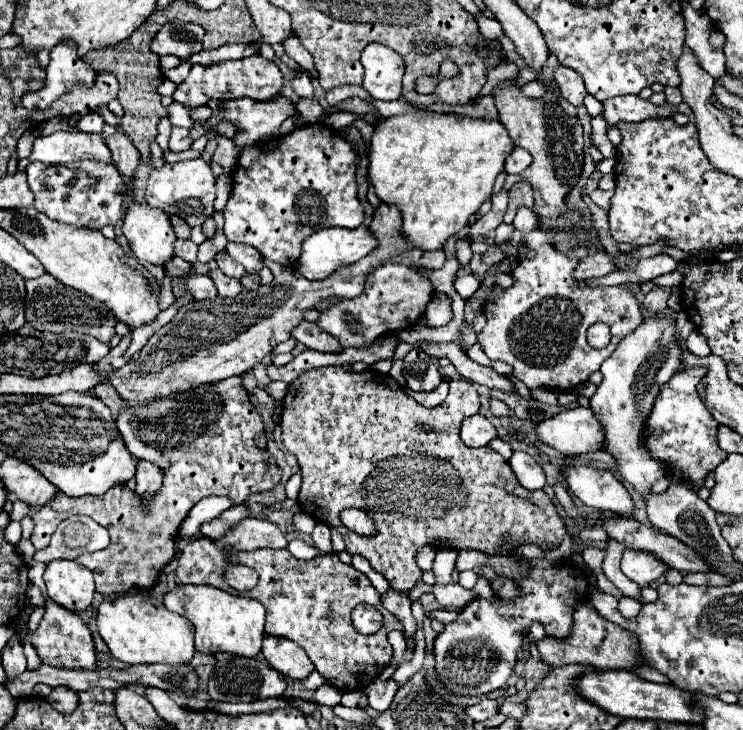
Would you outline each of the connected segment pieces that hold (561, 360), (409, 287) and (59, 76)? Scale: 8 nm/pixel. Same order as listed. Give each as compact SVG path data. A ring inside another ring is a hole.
M537 228L521 240L517 260L517 266L511 270L513 286L505 288L499 298L493 298L483 306L487 324L477 334L477 342L481 344L489 360L501 360L513 366L513 374L529 388L545 386L557 390L573 390L579 384L587 382L589 376L599 370L603 360L613 354L617 342L641 324L643 316L639 310L639 302L627 286L587 286L583 280L575 280L573 272L579 264L579 258L561 254L553 246L553 238L549 238L545 230ZM527 250L533 250L535 258L525 258ZM595 322L605 322L611 326L611 342L605 348L591 348L585 340L587 328Z
M387 262L367 276L365 290L357 298L339 300L331 304L325 312L319 314L315 324L325 332L329 332L331 336L335 336L343 348L359 348L371 344L371 340L379 336L395 334L399 330L413 326L425 314L431 296L433 296L433 286L427 276L419 274L415 268L407 268L397 262ZM345 312L351 312L361 322L361 330L357 334L353 334L349 324L345 322Z
M65 40L51 50L45 88L23 96L23 106L31 110L43 110L61 94L65 94L73 84L93 84L95 76L95 70L89 64L83 64L81 56L77 56L75 44L71 44L71 40Z

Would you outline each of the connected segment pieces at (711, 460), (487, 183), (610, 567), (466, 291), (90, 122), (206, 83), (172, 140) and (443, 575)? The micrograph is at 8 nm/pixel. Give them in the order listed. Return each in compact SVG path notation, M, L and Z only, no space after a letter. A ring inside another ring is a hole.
M703 366L687 368L677 372L667 384L663 384L659 396L655 398L651 414L647 416L647 434L643 434L643 446L647 448L647 452L663 462L669 474L679 480L691 482L695 490L699 490L707 474L727 458L727 454L717 446L719 424L697 392L697 384L703 380L703 374L707 374L707 368Z
M419 112L397 114L375 126L369 178L377 198L401 210L407 246L439 250L491 198L495 178L503 172L505 158L513 148L515 144L499 120Z
M607 540L607 550L605 550L605 558L603 558L603 572L625 596L631 596L633 600L643 602L641 588L635 582L631 582L619 568L619 560L621 560L623 552L625 552L625 548L615 544L615 540Z
M465 274L465 276L459 276L455 280L455 290L465 300L469 300L475 294L477 288L479 288L479 282L477 282L477 278L473 274Z
M85 114L77 122L77 130L87 132L87 134L101 134L103 132L103 118L99 114Z
M255 54L251 58L241 58L241 60L229 60L229 62L217 62L209 66L195 64L191 66L189 76L177 86L173 98L181 102L185 108L193 110L199 106L205 106L211 98L215 100L233 100L233 98L253 98L253 100L269 100L277 96L281 90L283 76L277 68L275 62L263 58L261 54Z
M173 126L171 136L169 136L169 150L171 152L183 152L183 150L189 150L191 144L193 144L193 140L191 140L189 132L185 136L181 136L181 128Z
M439 550L435 560L433 560L433 574L437 584L449 584L451 582L451 572L455 568L457 560L457 550Z

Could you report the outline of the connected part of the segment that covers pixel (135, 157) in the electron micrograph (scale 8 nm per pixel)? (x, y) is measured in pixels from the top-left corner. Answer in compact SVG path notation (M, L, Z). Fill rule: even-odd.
M119 124L115 126L115 130L117 132L113 136L109 136L109 138L105 138L105 142L107 142L107 146L109 146L111 154L113 154L117 170L123 174L125 184L129 184L141 156L139 156L139 150L135 150L131 140L125 136L125 132L123 132L123 128Z

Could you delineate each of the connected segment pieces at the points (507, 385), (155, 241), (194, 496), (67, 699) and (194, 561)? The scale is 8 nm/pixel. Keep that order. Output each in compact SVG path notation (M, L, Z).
M429 342L425 348L423 348L425 354L433 356L433 358L449 358L451 364L457 368L457 372L467 378L469 382L477 382L477 384L483 384L487 388L495 388L495 390L501 390L501 392L513 392L513 384L497 374L495 370L487 368L487 366L481 366L481 364L475 364L473 360L469 360L467 354L463 354L459 350L457 344L437 344L437 342Z
M135 202L129 204L127 216L123 218L123 236L129 240L129 246L139 262L151 262L163 266L173 258L175 232L169 224L169 216L159 208L151 208L147 204L135 204Z
M233 376L225 380L225 386L203 386L195 388L195 392L185 392L183 396L165 396L163 400L155 400L155 404L127 404L121 406L117 416L117 428L127 446L145 446L145 458L153 458L153 464L163 468L165 480L161 490L149 498L149 510L143 510L135 492L127 490L127 486L115 486L101 496L83 496L83 498L69 498L63 492L57 492L51 502L41 506L31 518L35 522L35 530L31 542L37 550L49 546L53 530L57 524L73 514L91 516L103 528L107 528L111 542L105 550L83 554L75 562L89 568L95 576L97 592L105 596L121 596L133 586L137 588L151 588L163 566L175 556L175 540L179 534L179 526L189 514L189 510L205 496L227 496L233 504L243 504L247 496L263 490L271 490L281 480L281 470L275 464L269 452L261 452L255 446L255 434L263 432L263 420L257 408L249 402L247 390L241 386L241 376Z
M57 686L51 690L51 694L45 698L57 712L73 712L79 704L77 700L77 692L73 692L71 688L63 688L63 686Z
M199 538L183 546L179 564L175 570L175 582L177 584L205 584L205 586L215 586L230 594L242 595L223 580L221 570L225 564L227 564L227 556L219 552L213 540Z

